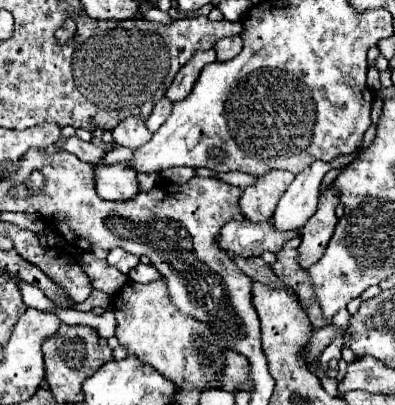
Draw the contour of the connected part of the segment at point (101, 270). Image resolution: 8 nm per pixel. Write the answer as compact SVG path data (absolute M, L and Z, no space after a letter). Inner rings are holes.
M82 254L78 262L84 268L84 272L90 276L92 286L96 290L106 292L108 296L114 296L124 286L124 282L128 282L128 276L126 274L122 274L116 268L108 266L104 260L92 258L90 254Z

